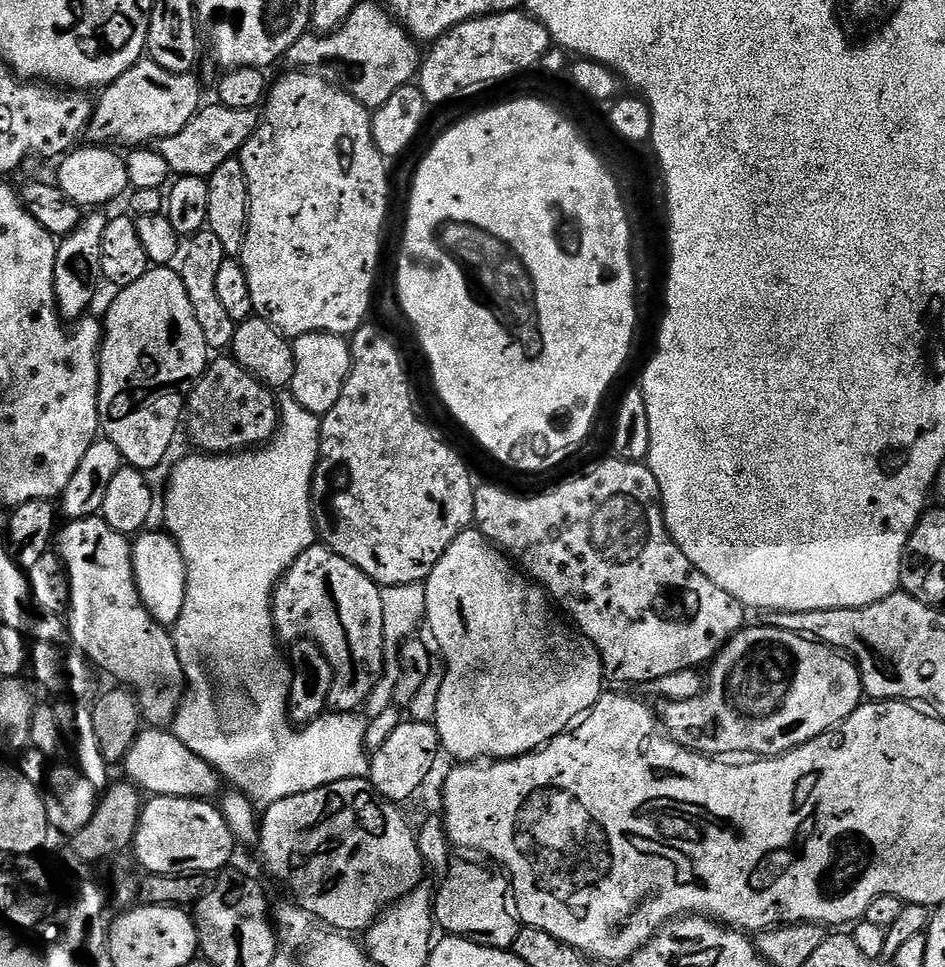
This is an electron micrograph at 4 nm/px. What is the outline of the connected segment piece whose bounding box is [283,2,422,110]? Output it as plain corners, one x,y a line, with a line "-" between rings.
357,3
354,14
342,22
336,32
327,34
305,34
290,46
283,58
283,63
292,70
324,70
329,68
336,77
335,83
354,97
366,109
375,110
390,99
390,94
402,86
413,83
417,79
418,69
422,63
422,52
419,52
417,41
413,40
408,29
396,19
395,15
383,3

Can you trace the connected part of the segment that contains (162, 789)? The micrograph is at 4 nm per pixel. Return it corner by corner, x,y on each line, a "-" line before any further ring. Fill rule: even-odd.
148,726
141,731
140,737
134,742
134,746
130,746
122,761
123,768
126,774
124,776
149,797
173,796
211,801
222,792
222,777
212,764
191,752
176,737
175,731
165,730
160,726

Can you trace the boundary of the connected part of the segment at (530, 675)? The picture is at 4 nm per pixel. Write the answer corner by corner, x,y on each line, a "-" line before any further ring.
475,527
460,532
458,538
454,538
454,542
450,542
446,554
442,554
438,566
434,566
434,570
428,575
424,589
426,590
426,628
432,631
432,636
436,639
437,644
435,647
438,652
438,647
440,647
440,652
444,655
444,661
442,661
444,681
442,690
438,693
438,710
434,723
440,735
441,749
447,755
449,752
456,762
514,760
518,756
525,756
528,752
536,752
539,748
549,744
555,736
569,731
581,717
594,707
600,695
605,691
604,660
598,649
571,623
561,619
557,609
550,603
548,593
535,580
525,575
505,553
488,541

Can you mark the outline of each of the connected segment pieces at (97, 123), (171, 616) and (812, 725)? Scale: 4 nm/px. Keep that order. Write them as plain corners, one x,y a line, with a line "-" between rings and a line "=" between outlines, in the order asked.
142,58
99,93
100,101
95,101
87,139
92,139
89,141
96,146
148,146
178,134
202,107
200,86
201,81
195,75
167,72
151,58
=
144,530
131,541
132,569
136,575
136,585
140,595
140,603
158,623
174,626
182,614
182,606
186,606
186,582
188,571
182,558
182,550
175,538
167,531
150,532
=
748,626
737,632
711,661
708,670
708,685
701,696
662,705
658,708
658,719
671,740
691,752
713,758
732,758
735,752
749,752
747,755
752,758
781,756
838,727
860,707
864,696
856,665
847,656
817,640
763,626

